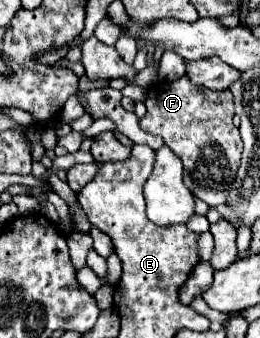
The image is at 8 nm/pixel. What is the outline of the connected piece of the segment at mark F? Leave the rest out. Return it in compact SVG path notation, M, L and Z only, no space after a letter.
M181 77L149 87L145 107L147 115L139 121L141 129L161 135L165 145L177 153L185 167L185 185L189 191L209 207L221 205L229 195L229 185L237 173L243 149L239 129L233 125L235 111L231 91L211 91L193 85L189 77Z

